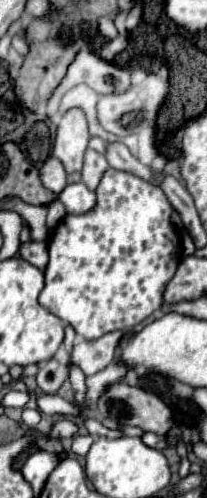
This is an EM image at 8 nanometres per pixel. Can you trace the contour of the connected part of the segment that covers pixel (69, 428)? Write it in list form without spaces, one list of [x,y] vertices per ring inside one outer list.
[[[60,420],[52,426],[52,430],[46,434],[48,438],[72,438],[78,432],[78,424],[72,420]]]

